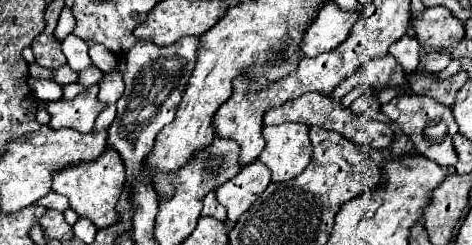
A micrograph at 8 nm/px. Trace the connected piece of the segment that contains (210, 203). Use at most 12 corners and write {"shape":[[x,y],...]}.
{"shape":[[214,191],[204,197],[202,215],[226,221],[226,209]]}

